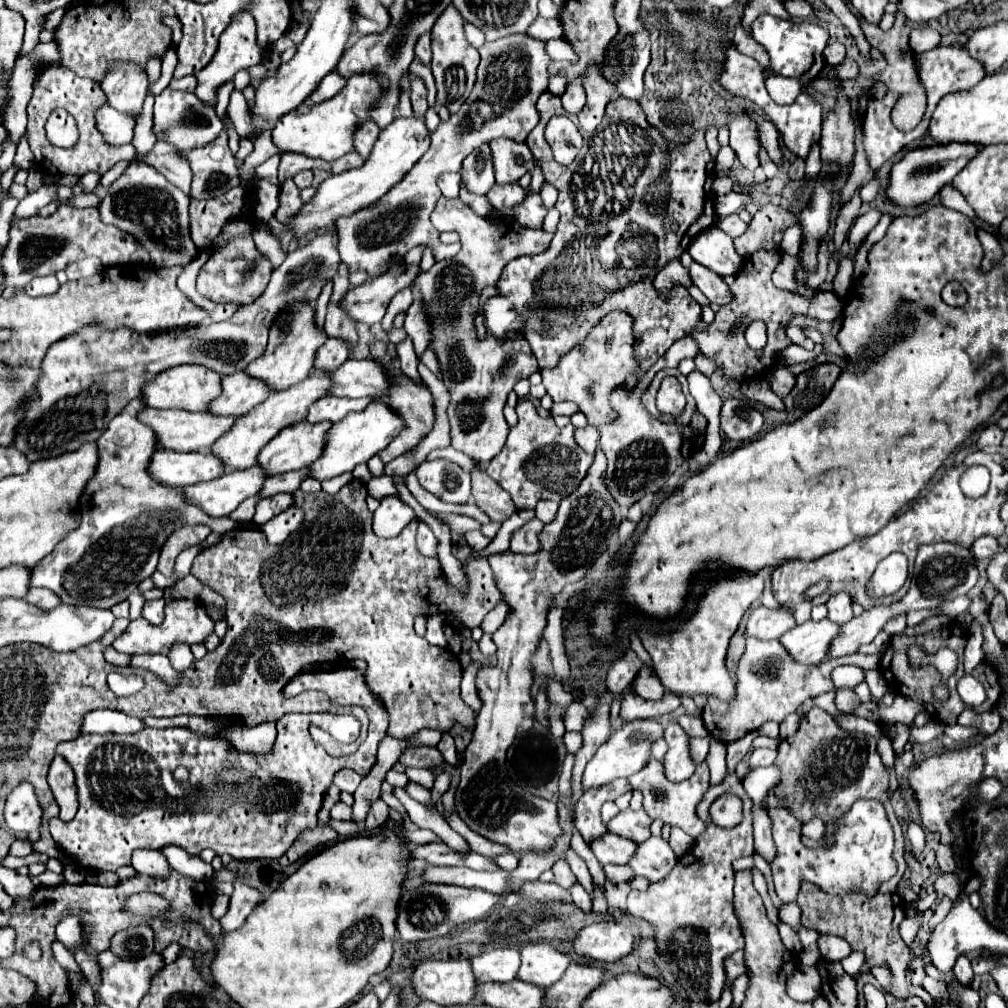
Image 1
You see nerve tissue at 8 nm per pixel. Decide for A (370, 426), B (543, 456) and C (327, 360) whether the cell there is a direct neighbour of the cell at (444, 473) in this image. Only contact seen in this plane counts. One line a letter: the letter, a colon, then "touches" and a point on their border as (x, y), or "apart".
A: apart
B: apart
C: apart

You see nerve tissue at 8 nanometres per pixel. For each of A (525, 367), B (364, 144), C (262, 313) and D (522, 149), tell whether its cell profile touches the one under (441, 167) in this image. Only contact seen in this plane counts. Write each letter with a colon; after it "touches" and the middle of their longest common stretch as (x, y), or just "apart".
A: touches (430, 216)
B: apart
C: touches (336, 244)
D: touches (508, 139)

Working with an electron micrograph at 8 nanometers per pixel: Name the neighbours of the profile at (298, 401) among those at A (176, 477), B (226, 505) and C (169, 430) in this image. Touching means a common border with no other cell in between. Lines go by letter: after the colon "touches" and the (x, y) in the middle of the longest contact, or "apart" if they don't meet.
A: touches (220, 459)
B: touches (241, 469)
C: touches (223, 435)

